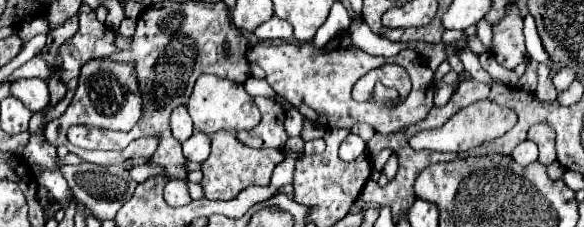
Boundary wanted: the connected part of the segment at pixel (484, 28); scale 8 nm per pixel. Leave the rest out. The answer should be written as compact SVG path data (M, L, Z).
M480 19L478 21L478 25L476 25L476 29L478 29L478 37L480 37L480 41L486 45L486 47L490 47L490 43L492 43L492 27L490 27L490 23L486 21L486 19Z

